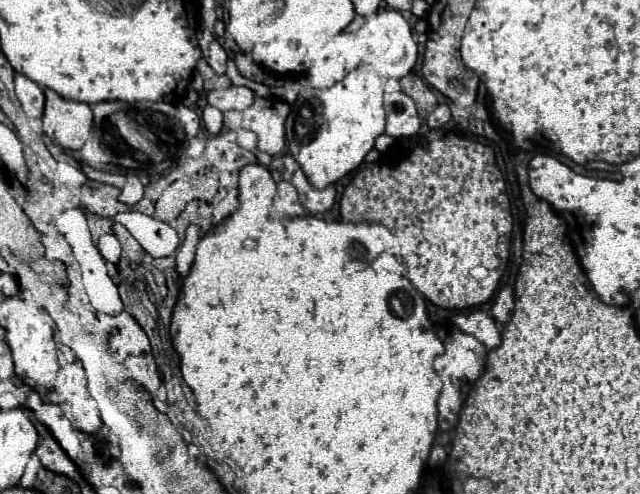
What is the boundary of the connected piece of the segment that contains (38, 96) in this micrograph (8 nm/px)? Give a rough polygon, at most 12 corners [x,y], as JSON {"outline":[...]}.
{"outline":[[16,75],[16,95],[28,117],[42,117],[46,93]]}

